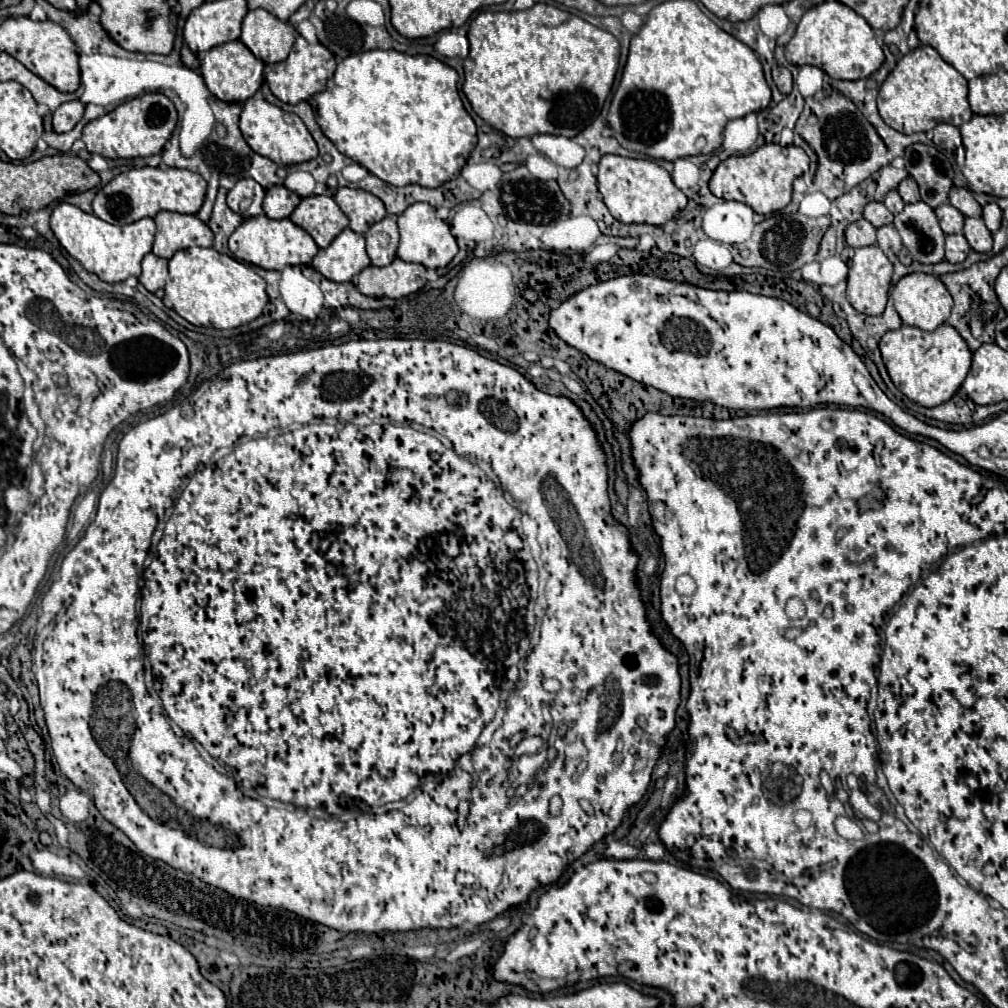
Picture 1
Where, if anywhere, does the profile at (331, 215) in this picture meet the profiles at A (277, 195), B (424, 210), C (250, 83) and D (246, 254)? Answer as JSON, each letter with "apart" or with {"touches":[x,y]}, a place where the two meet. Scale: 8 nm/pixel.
{"A":{"touches":[294,208]},"B":"apart","C":"apart","D":{"touches":[304,230]}}

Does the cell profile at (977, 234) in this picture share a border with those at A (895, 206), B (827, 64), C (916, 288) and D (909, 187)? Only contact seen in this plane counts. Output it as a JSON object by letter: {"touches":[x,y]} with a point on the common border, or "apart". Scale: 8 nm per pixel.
{"A":"apart","B":"apart","C":"apart","D":"apart"}

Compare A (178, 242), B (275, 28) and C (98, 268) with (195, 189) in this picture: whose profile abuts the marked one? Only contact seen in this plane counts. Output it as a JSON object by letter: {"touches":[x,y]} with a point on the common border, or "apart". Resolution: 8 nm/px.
{"A":{"touches":[175,212]},"B":"apart","C":{"touches":[121,224]}}

